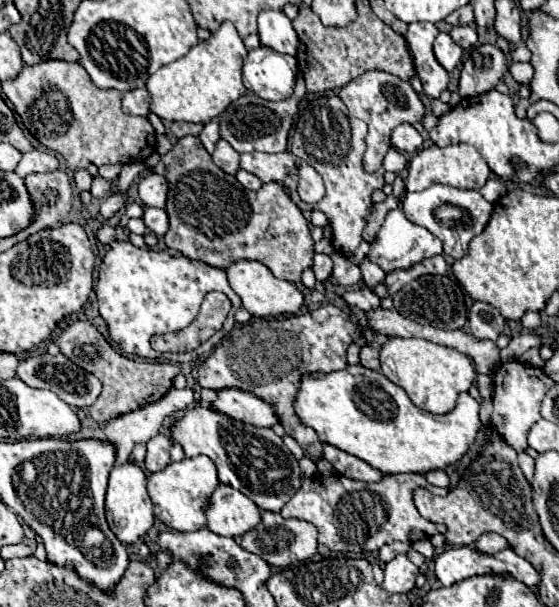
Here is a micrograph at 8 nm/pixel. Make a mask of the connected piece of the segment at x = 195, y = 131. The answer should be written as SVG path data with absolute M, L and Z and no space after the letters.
M177 121L171 125L171 133L175 137L183 137L183 135L199 135L203 129L203 125L199 123L185 123L185 121Z

